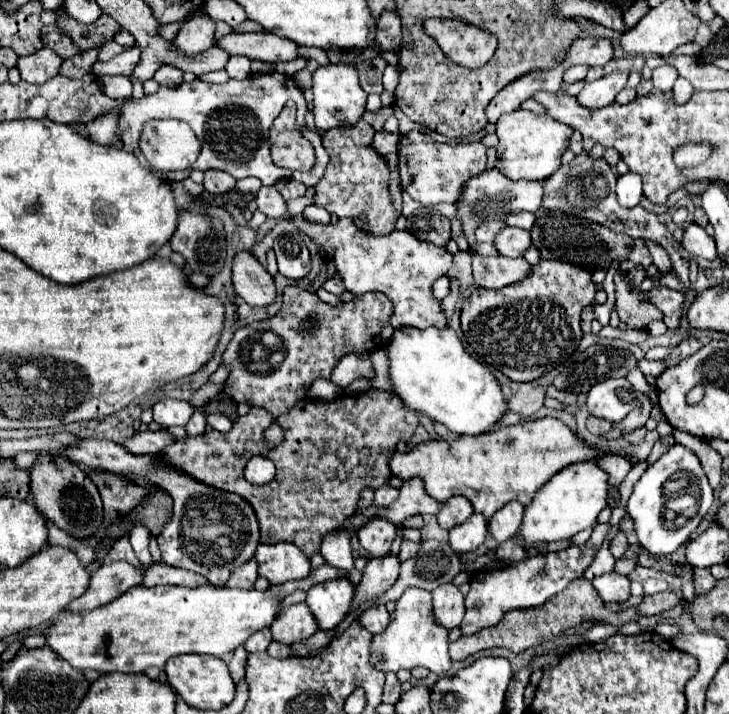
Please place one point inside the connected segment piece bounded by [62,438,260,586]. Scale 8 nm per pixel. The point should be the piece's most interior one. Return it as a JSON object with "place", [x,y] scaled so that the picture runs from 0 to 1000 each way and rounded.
{"place":[289,745]}

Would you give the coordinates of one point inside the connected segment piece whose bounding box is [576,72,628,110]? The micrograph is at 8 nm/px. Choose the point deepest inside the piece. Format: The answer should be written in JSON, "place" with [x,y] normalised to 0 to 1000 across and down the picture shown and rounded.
{"place":[819,132]}

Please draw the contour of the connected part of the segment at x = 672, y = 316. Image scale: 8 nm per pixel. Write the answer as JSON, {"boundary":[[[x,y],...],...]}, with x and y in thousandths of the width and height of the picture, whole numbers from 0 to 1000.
{"boundary":[[[903,401],[903,403],[894,403],[886,409],[889,420],[903,429],[911,440],[911,454],[916,459],[930,459],[930,451],[933,451],[933,429],[938,423],[938,412],[936,409],[927,409],[927,406],[919,406],[919,403],[911,403],[911,401]]]}

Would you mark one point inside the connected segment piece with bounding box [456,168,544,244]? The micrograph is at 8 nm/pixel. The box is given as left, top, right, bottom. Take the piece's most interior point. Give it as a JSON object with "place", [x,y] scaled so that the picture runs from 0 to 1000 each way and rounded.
{"place":[671,275]}

